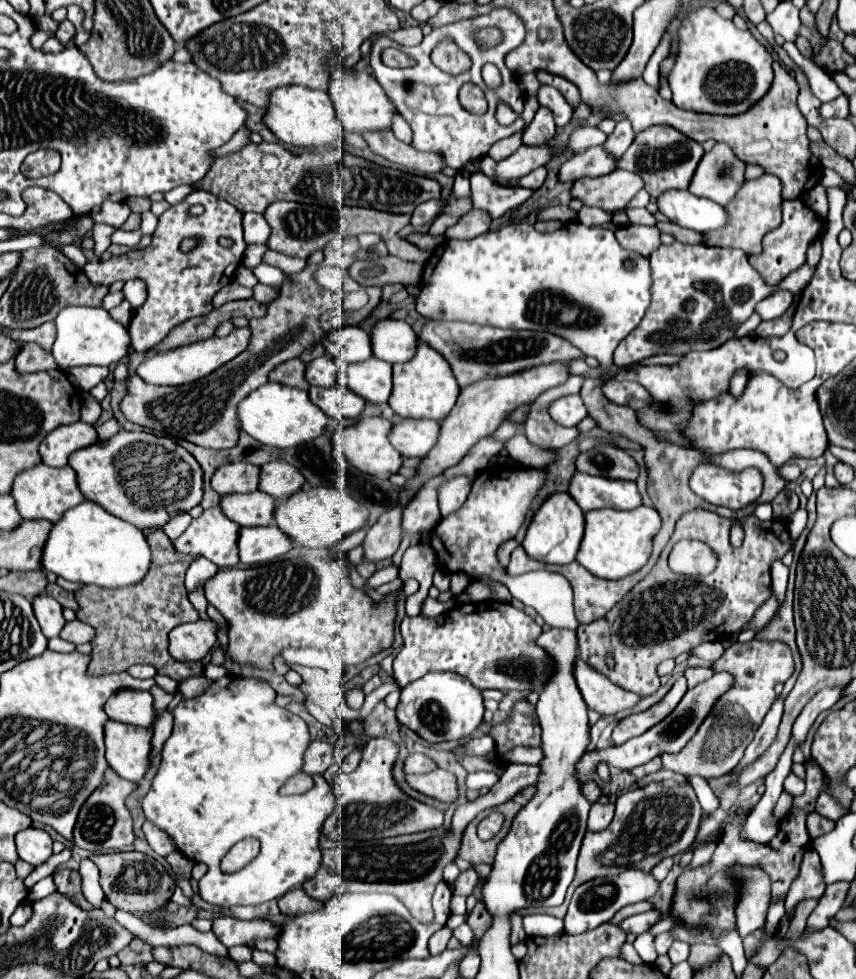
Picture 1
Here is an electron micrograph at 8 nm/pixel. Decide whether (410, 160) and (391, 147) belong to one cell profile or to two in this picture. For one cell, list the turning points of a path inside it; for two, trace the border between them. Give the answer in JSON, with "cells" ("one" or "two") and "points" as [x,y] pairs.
{"cells":"one","points":[[401,157]]}

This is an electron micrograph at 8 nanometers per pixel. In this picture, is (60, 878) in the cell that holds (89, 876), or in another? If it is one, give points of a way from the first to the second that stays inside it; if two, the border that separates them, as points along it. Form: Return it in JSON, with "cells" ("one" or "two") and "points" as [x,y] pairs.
{"cells":"two","points":[[79,871],[82,880],[82,891],[84,897],[93,905],[93,908]]}

